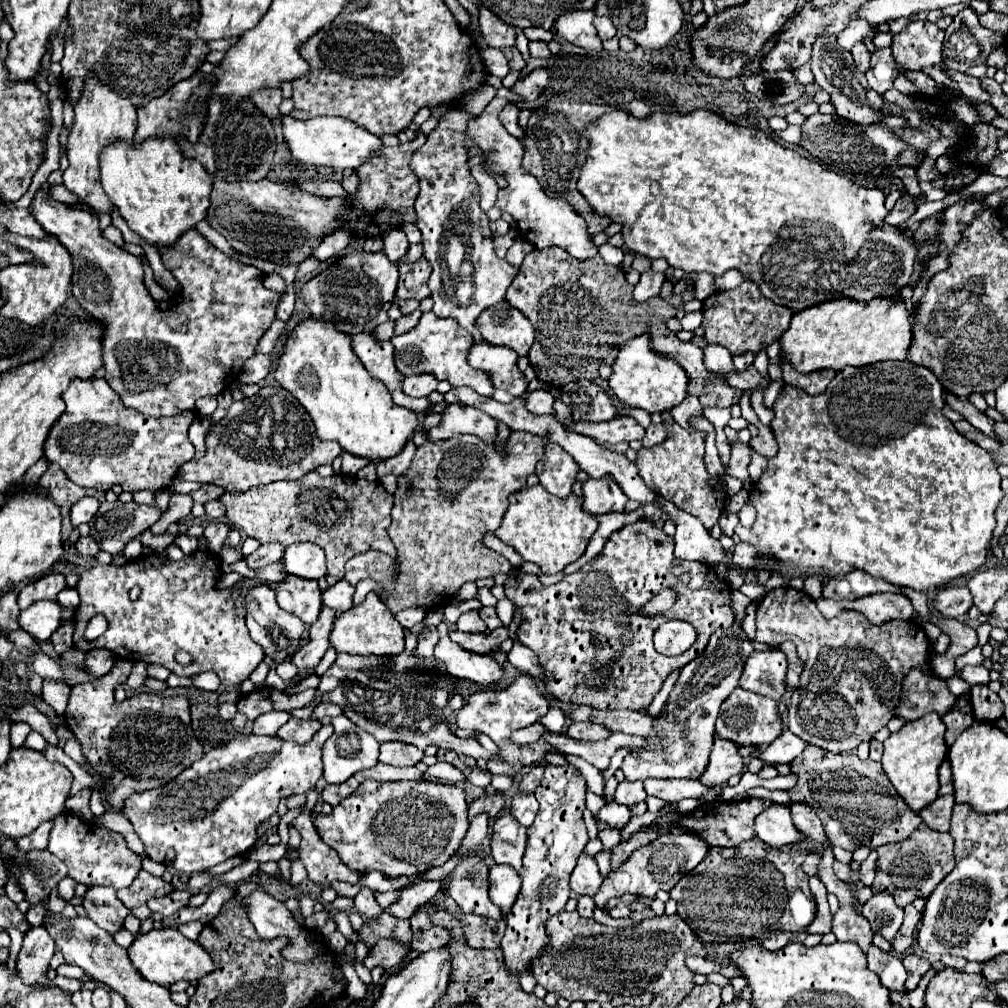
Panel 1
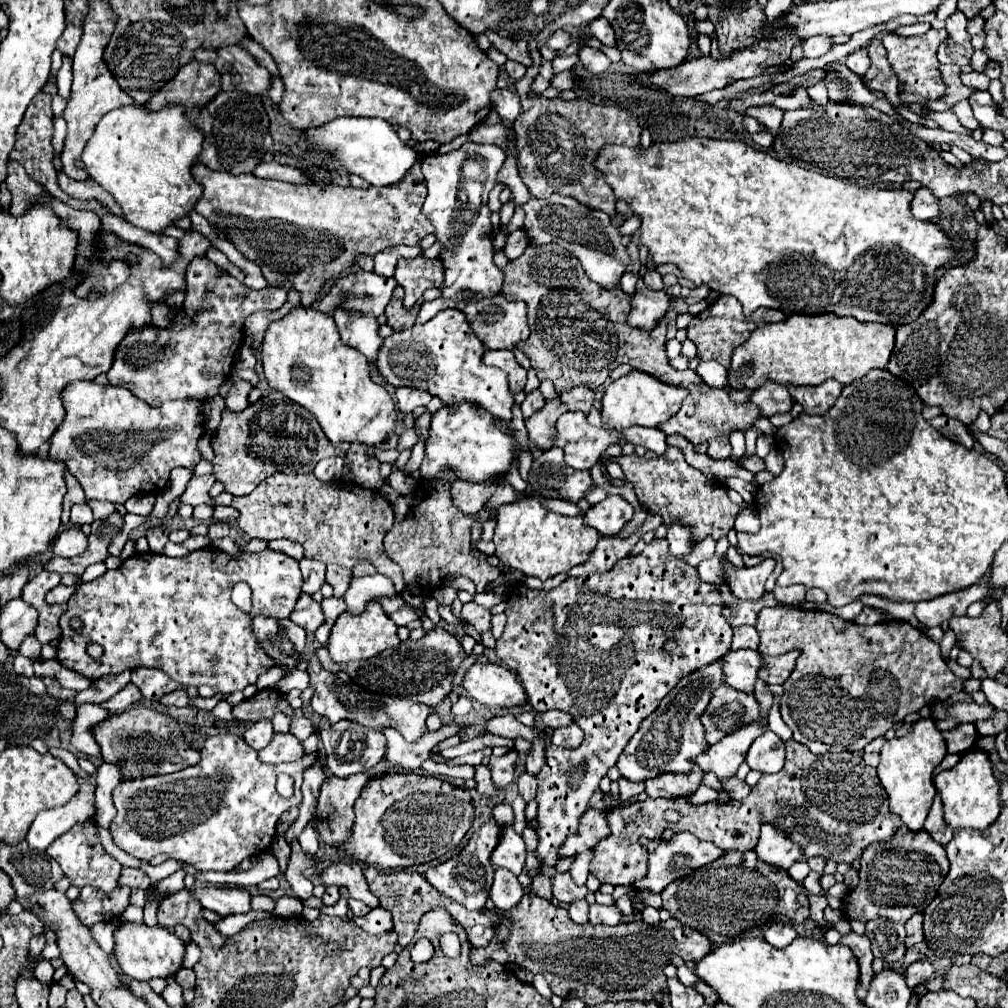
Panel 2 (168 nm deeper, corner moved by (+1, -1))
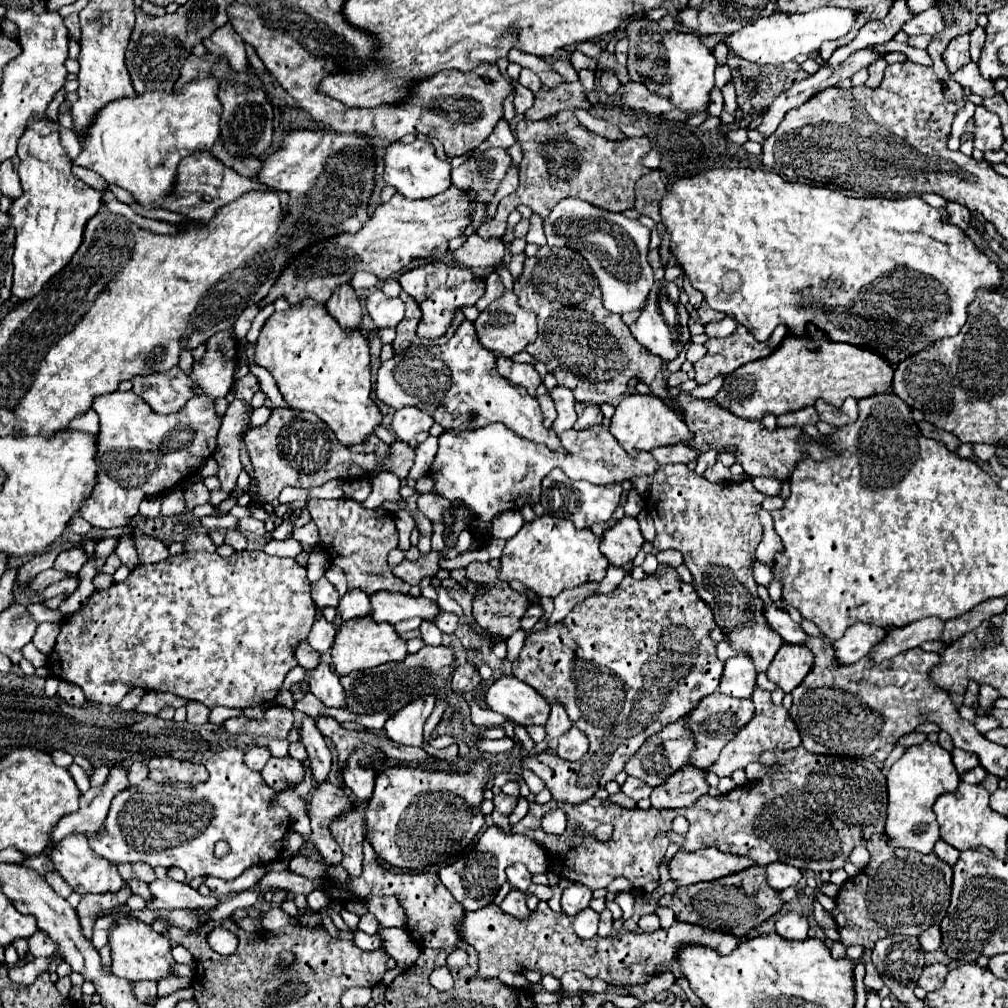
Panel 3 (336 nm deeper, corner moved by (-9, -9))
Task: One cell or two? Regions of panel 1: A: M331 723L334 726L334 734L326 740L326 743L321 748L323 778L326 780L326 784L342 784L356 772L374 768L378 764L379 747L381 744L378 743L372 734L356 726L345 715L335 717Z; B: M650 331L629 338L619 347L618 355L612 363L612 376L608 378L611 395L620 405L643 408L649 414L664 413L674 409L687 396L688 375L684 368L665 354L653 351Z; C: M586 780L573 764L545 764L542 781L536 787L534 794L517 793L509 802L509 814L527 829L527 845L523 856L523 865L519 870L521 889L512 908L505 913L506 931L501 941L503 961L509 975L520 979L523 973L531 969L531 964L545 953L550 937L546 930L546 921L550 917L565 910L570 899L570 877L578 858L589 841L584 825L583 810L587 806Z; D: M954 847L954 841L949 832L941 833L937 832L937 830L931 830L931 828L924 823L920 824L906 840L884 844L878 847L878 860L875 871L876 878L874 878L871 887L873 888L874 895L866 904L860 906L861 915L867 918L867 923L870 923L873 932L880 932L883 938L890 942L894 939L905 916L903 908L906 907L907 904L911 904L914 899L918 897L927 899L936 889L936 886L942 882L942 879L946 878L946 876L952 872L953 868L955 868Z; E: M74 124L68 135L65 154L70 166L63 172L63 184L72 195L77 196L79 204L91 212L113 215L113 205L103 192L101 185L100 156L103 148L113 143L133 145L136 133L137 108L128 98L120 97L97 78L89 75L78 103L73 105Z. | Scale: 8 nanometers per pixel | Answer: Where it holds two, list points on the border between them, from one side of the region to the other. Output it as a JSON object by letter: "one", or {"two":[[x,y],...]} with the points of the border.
{"A":"one","B":"one","C":{"two":[[534,794],[538,803],[538,810],[533,822],[527,829]]},"D":{"two":[[874,893],[888,890],[897,905],[902,909]]},"E":"one"}

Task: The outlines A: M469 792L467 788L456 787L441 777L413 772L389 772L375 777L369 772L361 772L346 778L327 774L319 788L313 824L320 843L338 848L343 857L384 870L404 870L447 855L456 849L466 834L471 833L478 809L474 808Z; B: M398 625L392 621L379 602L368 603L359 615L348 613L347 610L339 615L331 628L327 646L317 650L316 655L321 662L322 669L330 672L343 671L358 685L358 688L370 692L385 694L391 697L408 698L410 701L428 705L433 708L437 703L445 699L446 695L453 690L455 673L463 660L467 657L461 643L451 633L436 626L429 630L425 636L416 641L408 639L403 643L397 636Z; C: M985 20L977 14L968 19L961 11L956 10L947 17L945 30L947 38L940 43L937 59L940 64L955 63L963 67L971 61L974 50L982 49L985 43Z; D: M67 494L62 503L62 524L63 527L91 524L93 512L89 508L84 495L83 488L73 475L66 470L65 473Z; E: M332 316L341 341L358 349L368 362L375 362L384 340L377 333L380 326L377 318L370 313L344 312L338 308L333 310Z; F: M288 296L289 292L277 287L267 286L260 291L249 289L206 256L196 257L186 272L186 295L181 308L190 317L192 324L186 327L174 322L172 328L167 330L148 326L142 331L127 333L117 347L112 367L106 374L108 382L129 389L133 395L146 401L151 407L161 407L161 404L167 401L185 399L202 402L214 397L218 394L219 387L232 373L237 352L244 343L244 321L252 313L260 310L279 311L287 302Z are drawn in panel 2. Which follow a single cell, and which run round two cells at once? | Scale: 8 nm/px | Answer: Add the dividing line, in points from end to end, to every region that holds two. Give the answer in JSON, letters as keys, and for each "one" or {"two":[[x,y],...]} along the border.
{"A":{"two":[[372,777],[364,784],[354,801],[351,831],[348,838],[339,848]]},"B":{"two":[[400,643],[370,658],[351,659],[343,662],[335,662],[328,655],[326,646]]},"C":{"two":[[968,19],[965,28],[970,37],[970,45],[974,49]]},"D":{"two":[[85,502],[76,503],[69,510],[70,524]]},"E":"one","F":"one"}

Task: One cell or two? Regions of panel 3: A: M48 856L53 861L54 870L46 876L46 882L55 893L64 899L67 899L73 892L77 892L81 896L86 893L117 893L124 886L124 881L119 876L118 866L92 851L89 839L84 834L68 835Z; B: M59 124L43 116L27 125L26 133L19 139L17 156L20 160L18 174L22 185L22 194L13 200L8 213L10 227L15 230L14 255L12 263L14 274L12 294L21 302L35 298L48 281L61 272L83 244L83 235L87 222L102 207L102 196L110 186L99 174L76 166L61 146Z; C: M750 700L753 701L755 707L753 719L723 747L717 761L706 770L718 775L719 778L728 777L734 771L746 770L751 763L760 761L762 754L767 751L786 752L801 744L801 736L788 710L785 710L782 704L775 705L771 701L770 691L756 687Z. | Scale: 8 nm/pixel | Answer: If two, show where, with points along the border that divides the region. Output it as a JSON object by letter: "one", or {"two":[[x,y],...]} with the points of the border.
{"A":{"two":[[54,870],[64,880],[74,891]]},"B":{"two":[[73,163],[70,167],[72,174],[95,188],[102,195]]},"C":"one"}

